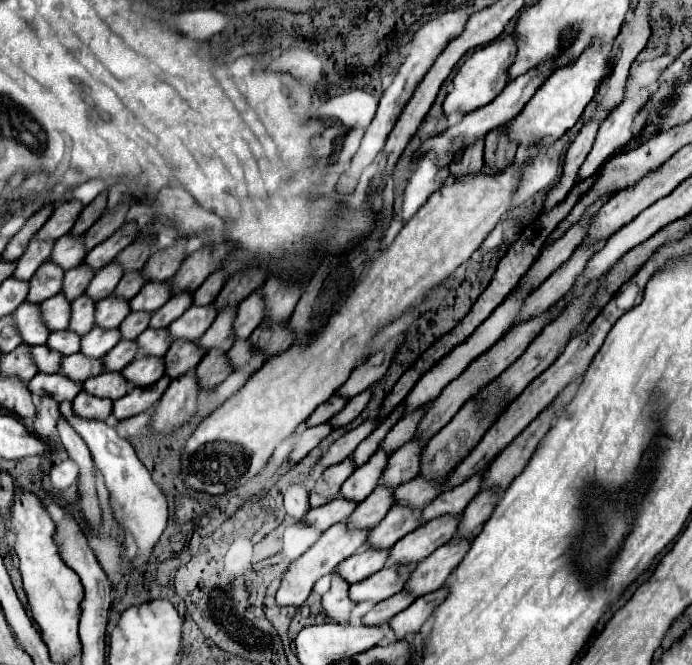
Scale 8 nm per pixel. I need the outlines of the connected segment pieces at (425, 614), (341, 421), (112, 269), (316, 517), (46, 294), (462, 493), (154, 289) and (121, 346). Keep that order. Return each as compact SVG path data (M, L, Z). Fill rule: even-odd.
M438 589L434 593L418 597L408 609L394 615L390 619L390 627L396 633L396 639L404 639L408 633L418 633L424 621L432 615L432 609L438 603L442 603L444 597L446 597L446 589Z
M368 389L366 393L356 395L354 399L350 399L350 401L346 403L346 407L344 407L338 415L334 415L328 423L332 423L334 429L338 429L338 427L346 427L352 419L356 419L356 417L362 413L362 409L368 405L368 401L370 401L370 389Z
M110 263L108 267L104 267L102 271L98 271L94 275L94 279L90 281L90 285L86 287L86 295L94 303L100 301L100 299L104 299L104 297L110 297L112 291L114 291L114 287L118 285L120 277L122 277L122 269L116 263Z
M336 497L330 503L326 503L318 509L310 509L302 517L302 523L310 525L310 527L316 527L320 531L326 531L328 527L344 521L346 515L350 515L350 511L354 511L354 507L356 507L356 503L346 503L346 499Z
M50 261L42 263L30 279L30 291L28 291L26 301L28 303L42 303L44 299L54 297L60 291L62 275L64 275L64 271L60 267L56 267L54 263L50 263Z
M474 475L474 479L468 479L466 483L462 483L462 487L454 487L454 491L444 491L442 495L438 495L430 505L426 505L422 509L420 525L428 523L436 517L442 517L442 515L452 515L452 517L462 515L466 505L470 503L470 499L476 497L480 479L482 479L482 475Z
M146 283L146 287L142 287L142 291L134 299L130 299L130 311L132 313L136 313L136 311L154 313L168 299L170 299L168 283Z
M120 341L102 357L104 371L122 371L136 357L136 351L138 351L136 341Z

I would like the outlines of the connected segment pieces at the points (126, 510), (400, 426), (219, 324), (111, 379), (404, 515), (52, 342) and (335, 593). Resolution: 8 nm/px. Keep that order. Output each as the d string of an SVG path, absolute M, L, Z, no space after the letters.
M70 401L60 405L60 415L70 423L70 427L84 439L84 443L88 445L92 459L96 463L96 469L100 471L100 475L104 477L104 485L108 489L110 501L116 503L120 507L120 523L122 529L132 535L132 539L136 541L138 553L132 559L132 571L142 571L154 545L158 543L162 531L166 529L166 521L168 521L168 507L166 507L166 497L164 493L154 485L154 481L150 479L150 473L146 471L146 467L140 463L140 459L136 457L132 445L118 437L114 427L106 425L106 423L94 423L88 419L78 419L72 413Z
M418 411L402 417L386 435L386 439L380 443L380 449L386 451L388 455L392 455L398 447L402 447L404 443L408 443L414 437L414 427L418 425Z
M226 309L226 311L222 311L222 313L214 319L214 323L208 327L208 331L196 341L198 347L202 347L202 349L206 349L206 351L212 351L212 349L228 351L228 349L234 345L234 333L232 333L234 315L236 315L236 309Z
M100 373L96 377L86 379L82 389L94 397L106 397L116 401L128 393L130 385L122 379L120 373Z
M392 507L388 515L382 519L382 523L370 531L364 547L372 547L378 551L390 549L396 541L400 541L416 527L418 527L418 515L414 515L414 511L398 511L398 507Z
M58 331L58 333L50 333L46 347L62 353L62 355L72 355L80 351L80 337L78 335L70 335L70 331Z
M336 573L332 575L332 587L322 597L322 609L328 621L334 623L350 623L350 613L354 603L348 599L348 583L340 579Z

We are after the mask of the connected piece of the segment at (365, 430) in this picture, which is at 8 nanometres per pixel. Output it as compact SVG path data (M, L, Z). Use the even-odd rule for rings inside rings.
M368 419L364 421L362 425L358 425L356 429L344 433L338 441L334 441L330 445L330 449L320 457L318 461L318 467L330 467L330 465L336 465L336 463L342 463L346 457L350 457L354 453L354 449L374 431L374 427L378 425L376 419Z

